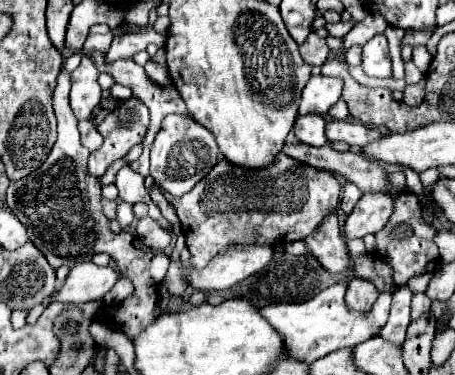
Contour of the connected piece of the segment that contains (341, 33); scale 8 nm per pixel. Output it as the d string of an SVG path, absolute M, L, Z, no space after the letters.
M351 19L351 21L343 21L343 23L339 21L335 25L327 23L327 29L329 29L329 35L333 35L333 37L345 37L353 29L353 25L355 25L355 21Z

